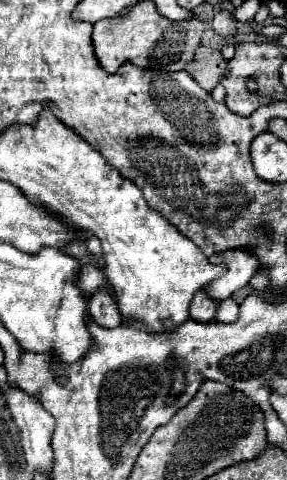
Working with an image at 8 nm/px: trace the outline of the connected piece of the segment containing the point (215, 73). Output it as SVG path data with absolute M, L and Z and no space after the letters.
M197 47L193 61L189 65L185 65L185 71L205 91L213 91L221 83L221 77L225 77L227 63L229 61L221 55L221 51L211 49L211 47Z

